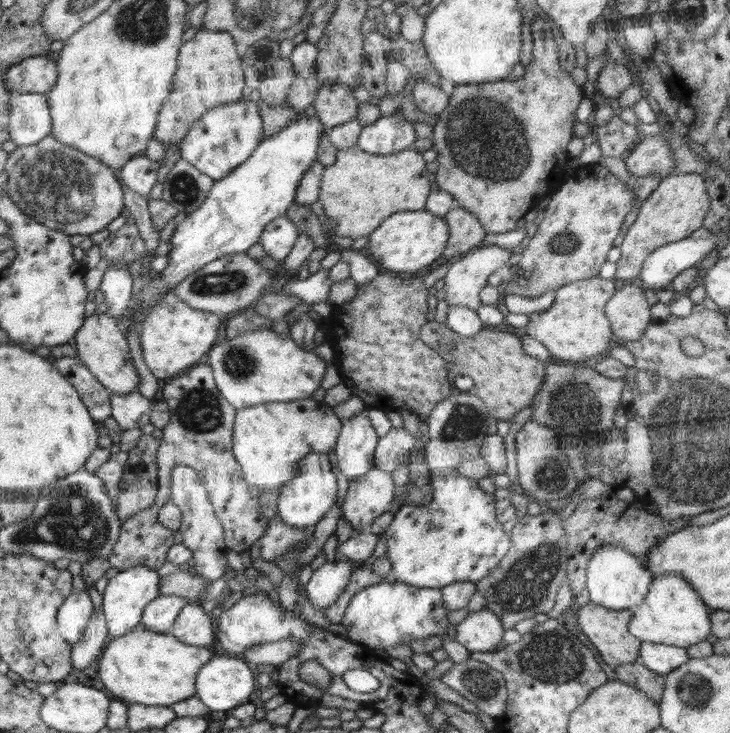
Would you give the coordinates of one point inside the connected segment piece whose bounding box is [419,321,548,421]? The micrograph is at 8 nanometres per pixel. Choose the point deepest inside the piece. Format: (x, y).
(507, 380)

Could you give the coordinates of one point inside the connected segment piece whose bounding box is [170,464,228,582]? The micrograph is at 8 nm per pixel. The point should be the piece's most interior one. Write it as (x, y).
(202, 533)

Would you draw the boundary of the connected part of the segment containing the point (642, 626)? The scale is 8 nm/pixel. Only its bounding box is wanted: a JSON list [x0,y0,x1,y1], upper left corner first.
[627,573,712,648]

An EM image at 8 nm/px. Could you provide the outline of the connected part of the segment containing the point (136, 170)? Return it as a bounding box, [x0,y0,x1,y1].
[120,154,159,197]

